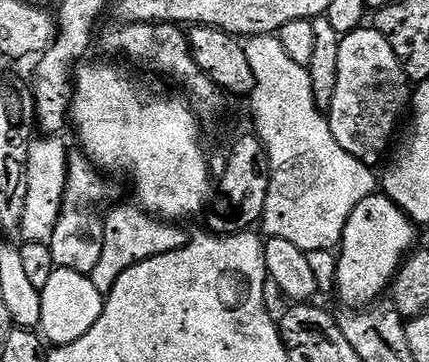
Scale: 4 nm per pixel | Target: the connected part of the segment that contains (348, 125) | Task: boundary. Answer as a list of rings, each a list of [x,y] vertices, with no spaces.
[[[361,25],[343,36],[338,49],[338,85],[334,89],[334,101],[326,112],[334,141],[338,141],[350,157],[358,157],[367,167],[375,168],[376,162],[389,154],[392,134],[409,107],[410,80],[398,57],[394,57],[390,41],[372,25]]]

